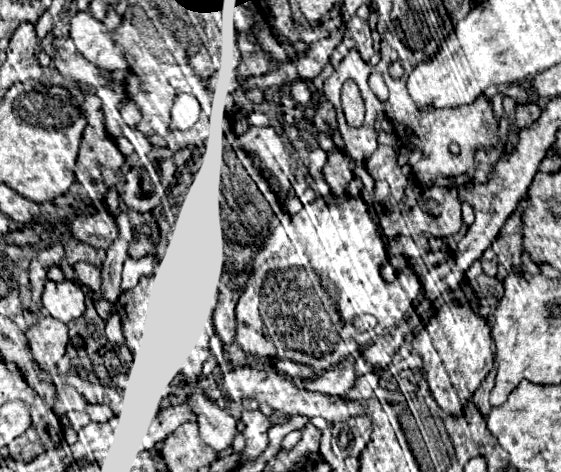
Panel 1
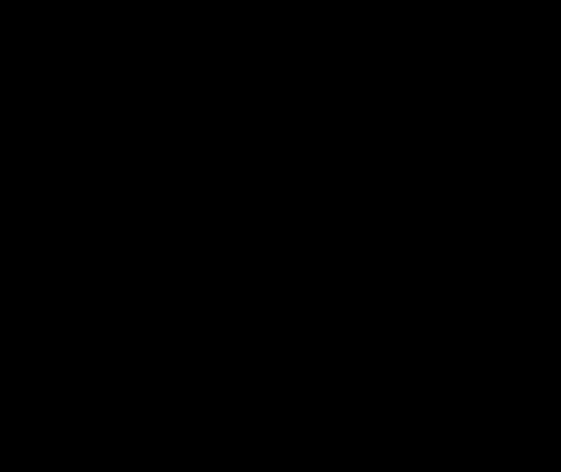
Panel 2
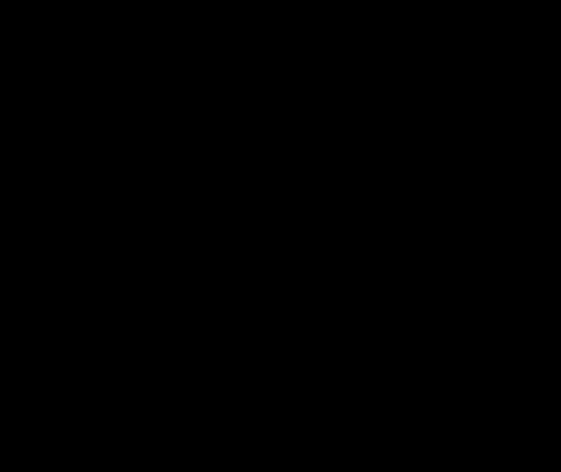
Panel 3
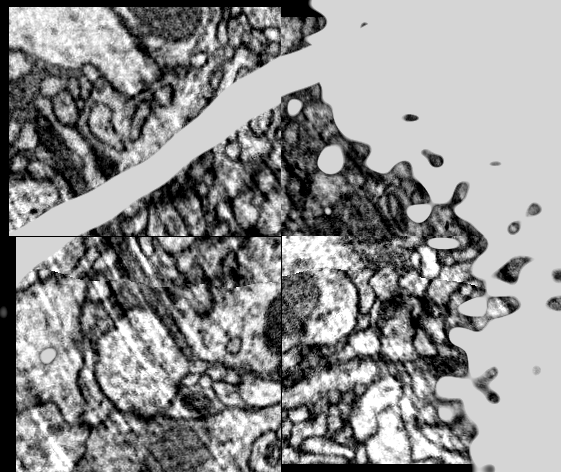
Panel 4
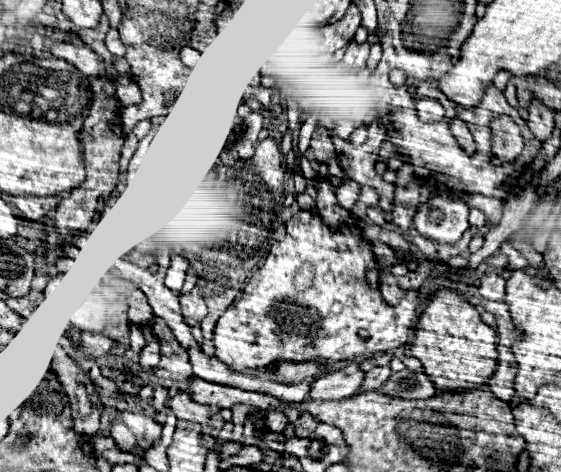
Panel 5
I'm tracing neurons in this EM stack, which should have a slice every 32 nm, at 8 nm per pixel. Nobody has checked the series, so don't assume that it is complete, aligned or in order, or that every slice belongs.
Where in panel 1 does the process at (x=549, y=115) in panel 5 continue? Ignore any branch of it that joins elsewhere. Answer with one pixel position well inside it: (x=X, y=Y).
(x=528, y=114)

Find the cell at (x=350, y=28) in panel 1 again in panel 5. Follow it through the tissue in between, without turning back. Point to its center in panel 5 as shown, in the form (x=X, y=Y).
(x=355, y=58)

